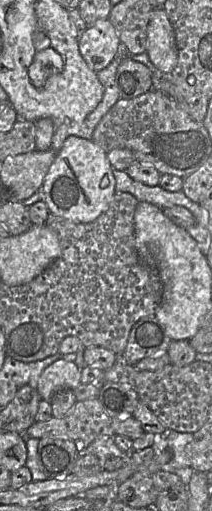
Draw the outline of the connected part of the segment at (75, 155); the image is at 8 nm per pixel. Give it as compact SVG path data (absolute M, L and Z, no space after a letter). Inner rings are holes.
M69 136L49 167L43 193L51 213L74 223L95 221L108 209L116 193L116 179L107 153L91 139Z

